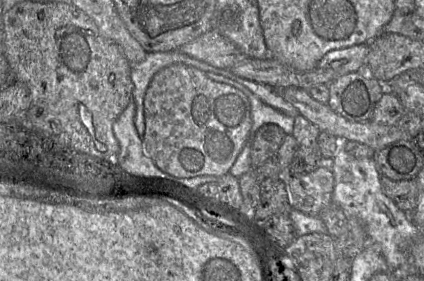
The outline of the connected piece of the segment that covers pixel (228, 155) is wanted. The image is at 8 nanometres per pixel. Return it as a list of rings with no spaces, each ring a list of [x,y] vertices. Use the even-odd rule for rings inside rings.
[[[185,64],[167,66],[153,76],[144,97],[144,118],[144,152],[162,172],[177,178],[219,178],[228,173],[252,127],[250,101],[242,91],[211,80],[201,70]]]

